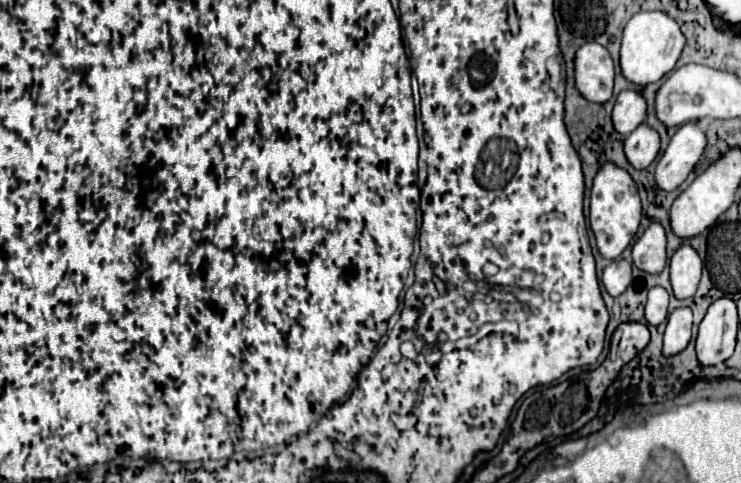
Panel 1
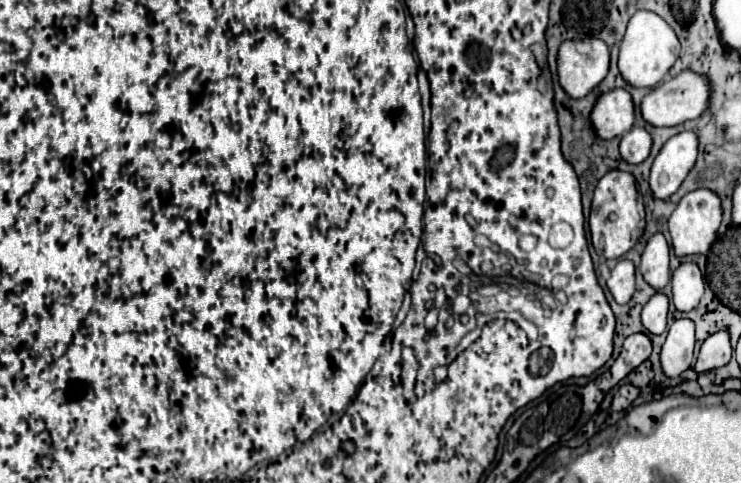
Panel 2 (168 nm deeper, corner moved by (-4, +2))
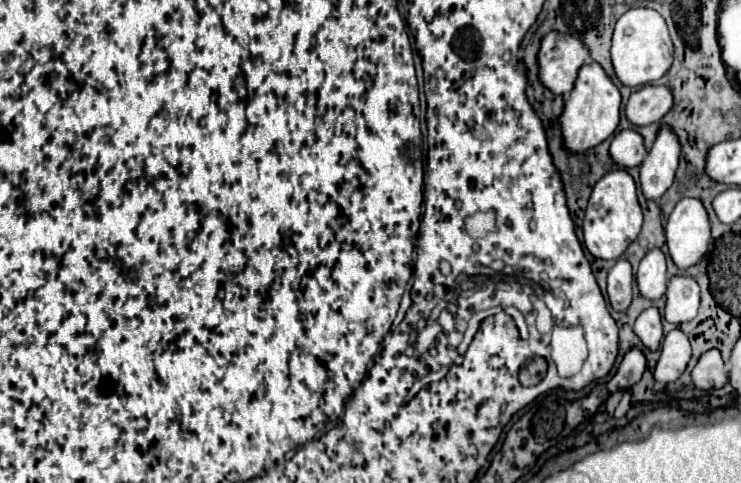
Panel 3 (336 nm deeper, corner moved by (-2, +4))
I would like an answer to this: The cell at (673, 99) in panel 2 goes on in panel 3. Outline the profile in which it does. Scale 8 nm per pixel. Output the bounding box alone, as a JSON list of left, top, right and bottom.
[626,86,674,126]

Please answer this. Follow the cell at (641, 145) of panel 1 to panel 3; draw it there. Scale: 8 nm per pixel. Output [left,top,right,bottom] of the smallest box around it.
[610,130,646,168]

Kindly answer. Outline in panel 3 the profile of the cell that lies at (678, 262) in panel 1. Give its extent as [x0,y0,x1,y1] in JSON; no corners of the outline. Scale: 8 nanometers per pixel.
[664,276,700,324]

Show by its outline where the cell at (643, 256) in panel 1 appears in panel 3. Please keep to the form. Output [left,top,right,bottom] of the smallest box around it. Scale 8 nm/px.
[636,248,668,300]

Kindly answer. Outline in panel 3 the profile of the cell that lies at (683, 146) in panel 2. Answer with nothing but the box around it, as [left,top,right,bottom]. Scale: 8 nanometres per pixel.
[640,126,680,200]

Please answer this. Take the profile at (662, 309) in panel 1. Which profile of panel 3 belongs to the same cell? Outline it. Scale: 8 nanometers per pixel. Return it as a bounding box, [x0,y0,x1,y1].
[634,306,664,350]

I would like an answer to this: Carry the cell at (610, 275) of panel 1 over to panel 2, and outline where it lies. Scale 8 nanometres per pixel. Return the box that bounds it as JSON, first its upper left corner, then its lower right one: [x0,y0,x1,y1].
[606,260,635,304]

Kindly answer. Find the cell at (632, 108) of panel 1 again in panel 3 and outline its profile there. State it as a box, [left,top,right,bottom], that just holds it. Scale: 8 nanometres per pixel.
[560,64,622,152]

